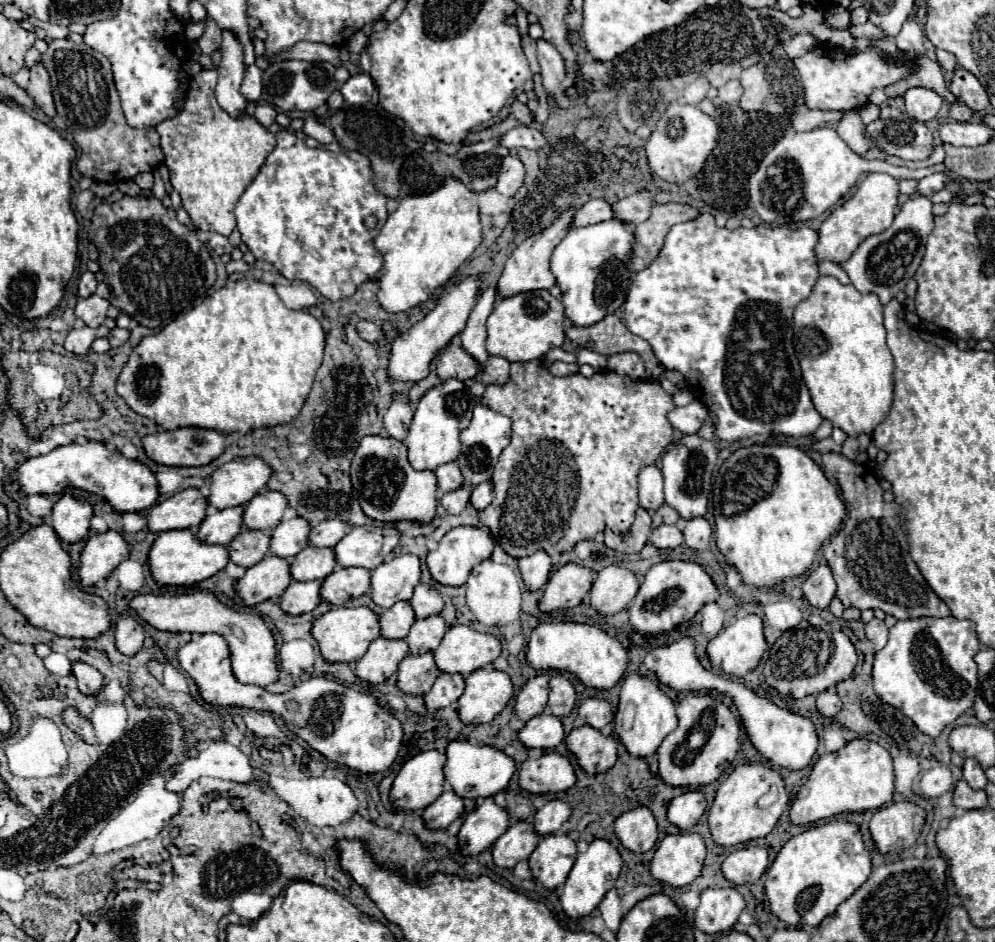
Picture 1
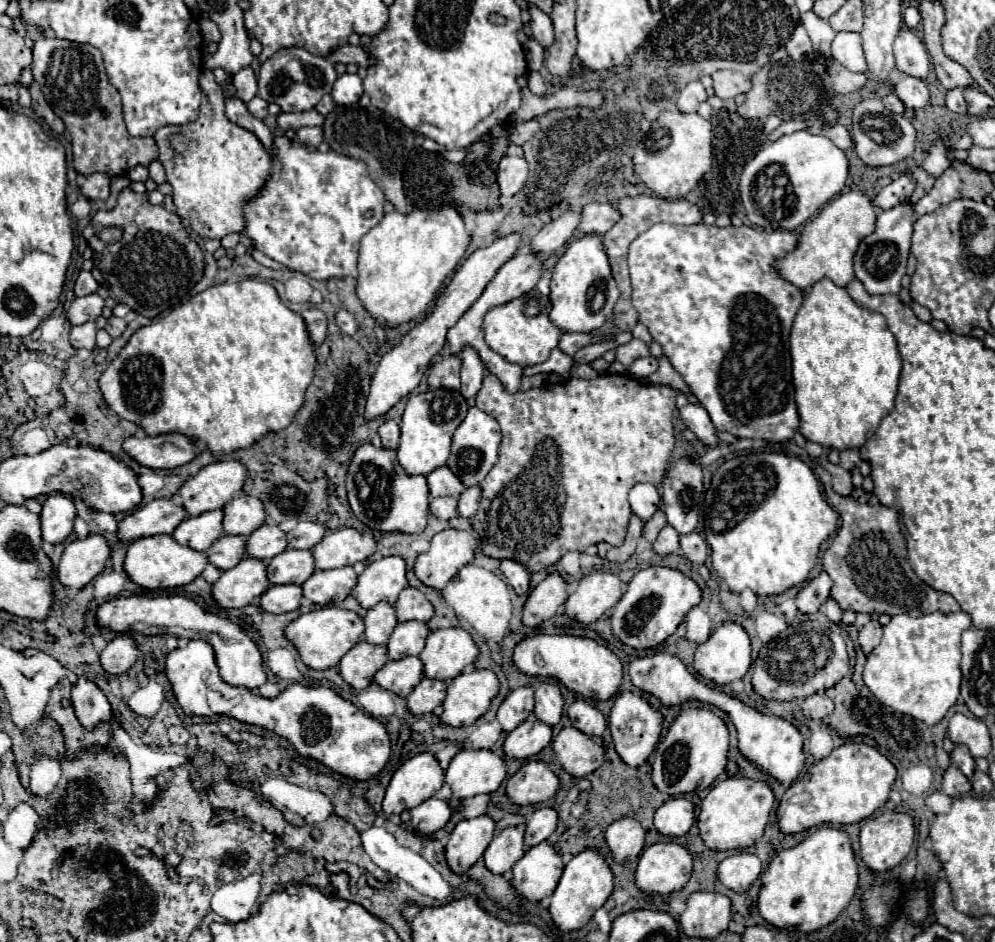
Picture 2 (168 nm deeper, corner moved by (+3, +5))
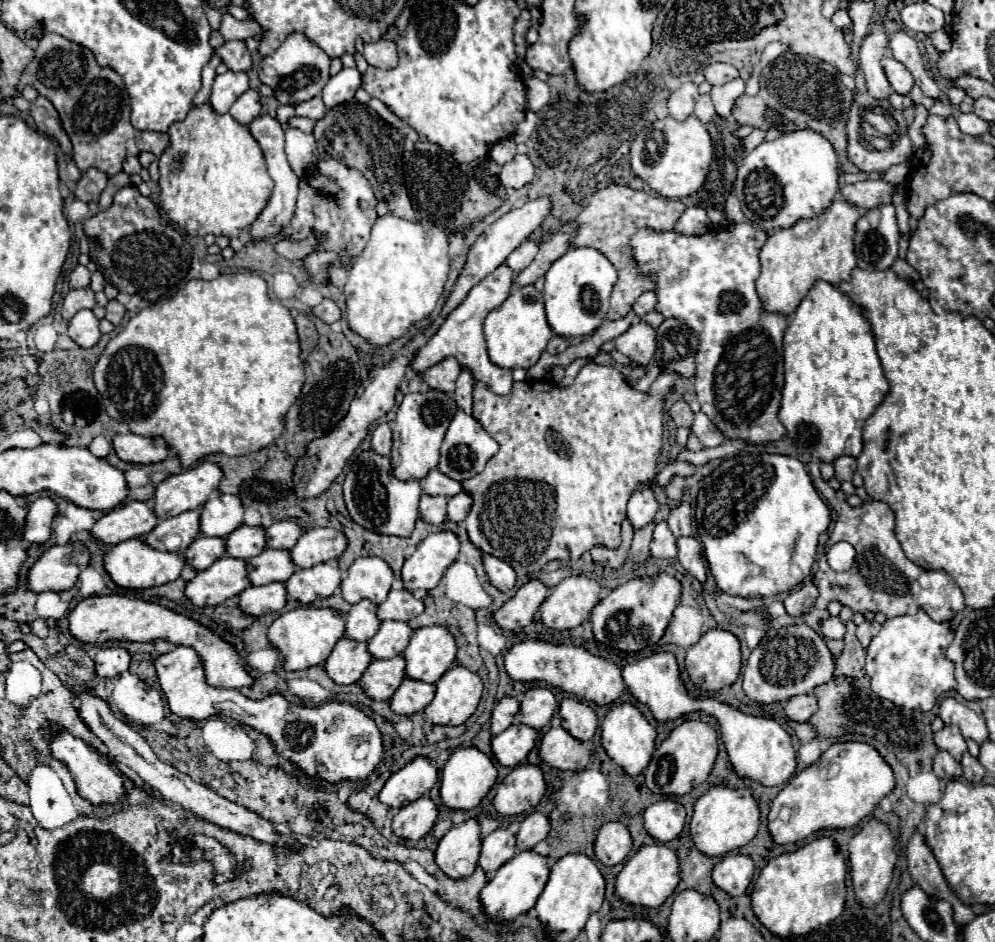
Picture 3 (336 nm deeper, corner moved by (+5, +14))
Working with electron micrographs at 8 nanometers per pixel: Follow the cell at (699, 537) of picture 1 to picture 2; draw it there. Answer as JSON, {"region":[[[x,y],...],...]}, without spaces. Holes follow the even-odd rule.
{"region":[[[699,531],[687,533],[681,537],[681,553],[691,563],[703,563],[707,559],[707,541],[699,535]]]}

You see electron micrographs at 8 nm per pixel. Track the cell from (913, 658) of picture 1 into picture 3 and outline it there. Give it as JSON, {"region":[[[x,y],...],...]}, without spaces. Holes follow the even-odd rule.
{"region":[[[919,610],[911,616],[889,618],[879,636],[871,640],[867,648],[867,664],[865,670],[871,678],[871,690],[885,700],[891,700],[895,706],[927,712],[933,708],[939,696],[947,690],[955,688],[955,676],[951,664],[943,652],[953,640],[953,632],[949,630],[949,622],[933,622],[927,612]]]}

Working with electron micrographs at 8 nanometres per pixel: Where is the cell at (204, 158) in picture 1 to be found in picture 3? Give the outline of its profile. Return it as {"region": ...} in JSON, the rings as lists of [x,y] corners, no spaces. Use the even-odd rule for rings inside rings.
{"region":[[[209,104],[193,108],[183,122],[169,128],[169,146],[159,158],[159,174],[161,208],[169,220],[183,228],[189,236],[201,238],[207,234],[227,238],[239,236],[243,228],[249,228],[257,220],[273,192],[273,180],[267,174],[263,152],[249,128],[233,120],[229,114],[217,114]]]}

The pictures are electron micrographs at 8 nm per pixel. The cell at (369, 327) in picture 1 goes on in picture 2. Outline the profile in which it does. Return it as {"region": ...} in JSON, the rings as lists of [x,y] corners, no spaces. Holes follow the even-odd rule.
{"region":[[[341,309],[341,311],[337,313],[337,325],[339,325],[339,329],[341,329],[343,333],[347,333],[347,335],[355,335],[357,329],[359,329],[357,319],[355,319],[349,311],[345,311],[345,309]]]}

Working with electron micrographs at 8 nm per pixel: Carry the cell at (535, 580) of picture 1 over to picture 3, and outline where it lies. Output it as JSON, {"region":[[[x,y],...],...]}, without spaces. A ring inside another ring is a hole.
{"region":[[[485,554],[483,556],[483,568],[487,572],[489,582],[495,588],[499,588],[501,592],[509,592],[515,586],[515,570],[507,562]]]}

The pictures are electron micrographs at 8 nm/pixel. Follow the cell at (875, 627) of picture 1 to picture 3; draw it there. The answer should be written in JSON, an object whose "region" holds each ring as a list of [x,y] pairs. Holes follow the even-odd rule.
{"region":[[[865,620],[861,626],[857,626],[857,638],[859,638],[859,642],[863,644],[863,648],[867,648],[869,646],[869,642],[877,636],[877,632],[881,630],[881,624],[879,622],[875,622],[875,620]]]}

